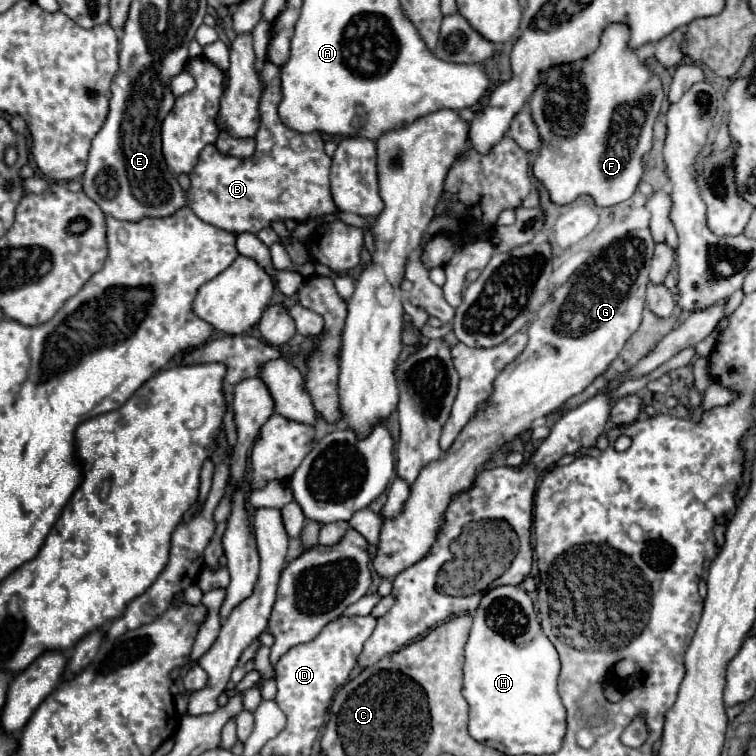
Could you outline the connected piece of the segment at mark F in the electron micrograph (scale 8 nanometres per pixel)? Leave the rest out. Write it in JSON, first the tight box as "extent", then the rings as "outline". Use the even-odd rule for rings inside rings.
{"extent":[528,24,664,206],"outline":[[[626,24],[606,26],[596,52],[570,64],[550,66],[528,100],[542,138],[542,148],[534,160],[534,176],[542,180],[558,204],[570,204],[578,196],[590,194],[598,206],[614,206],[628,200],[642,178],[642,156],[652,146],[652,126],[660,112],[664,90],[660,78],[628,46],[628,38]]]}

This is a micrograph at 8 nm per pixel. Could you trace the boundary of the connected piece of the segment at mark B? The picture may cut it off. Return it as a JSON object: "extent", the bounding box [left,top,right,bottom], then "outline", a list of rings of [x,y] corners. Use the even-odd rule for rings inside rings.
{"extent":[186,60,338,234],"outline":[[[264,60],[262,68],[262,80],[266,82],[266,90],[260,100],[260,128],[256,136],[256,152],[250,158],[238,158],[238,156],[224,156],[216,150],[214,144],[208,144],[200,156],[198,164],[192,168],[190,176],[190,190],[186,192],[188,206],[192,212],[206,224],[212,224],[216,228],[222,228],[232,234],[242,234],[242,232],[260,232],[274,220],[296,220],[296,222],[306,222],[310,218],[320,218],[328,214],[336,214],[338,208],[330,196],[330,184],[328,184],[328,174],[330,174],[330,164],[332,160],[324,152],[324,140],[320,132],[308,132],[300,134],[290,130],[278,116],[278,104],[282,102],[282,88],[280,88],[280,68],[276,64],[270,64],[270,60]],[[280,134],[294,134],[294,146],[288,142],[280,142]]]}

